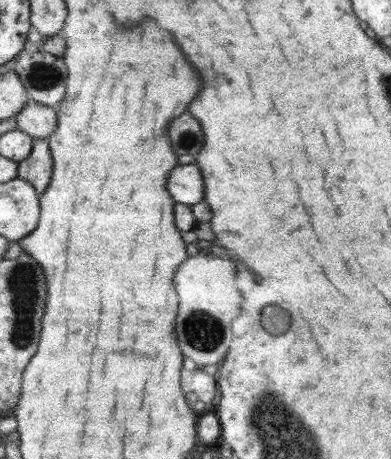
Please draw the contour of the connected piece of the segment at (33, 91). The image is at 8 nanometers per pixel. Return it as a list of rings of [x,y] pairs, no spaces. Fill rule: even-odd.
[[[26,48],[17,59],[15,71],[20,74],[33,101],[52,105],[52,108],[61,111],[70,77],[65,57],[46,50],[29,51]]]

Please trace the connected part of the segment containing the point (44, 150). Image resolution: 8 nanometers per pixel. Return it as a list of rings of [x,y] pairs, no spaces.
[[[35,140],[35,148],[32,154],[20,163],[19,178],[28,180],[39,189],[43,195],[53,180],[55,172],[55,160],[49,140]]]

